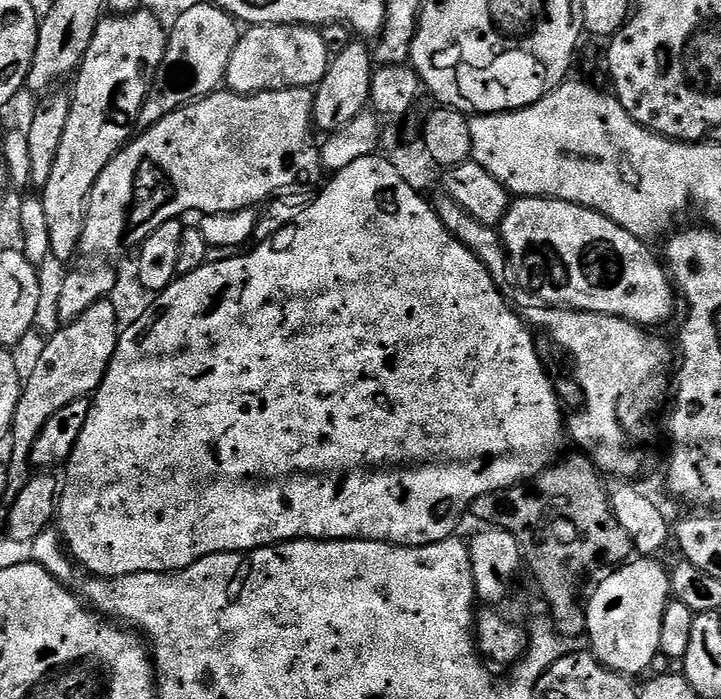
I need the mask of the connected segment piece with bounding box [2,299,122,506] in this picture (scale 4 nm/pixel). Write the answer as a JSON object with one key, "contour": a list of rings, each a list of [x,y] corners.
{"contour":[[[107,299],[98,301],[74,323],[63,325],[55,335],[49,337],[37,369],[23,383],[18,409],[14,414],[10,437],[12,450],[7,461],[6,494],[2,497],[5,505],[11,505],[28,486],[32,475],[31,456],[34,442],[45,428],[46,422],[58,410],[62,410],[63,406],[87,399],[99,388],[117,350],[121,331],[116,310]]]}

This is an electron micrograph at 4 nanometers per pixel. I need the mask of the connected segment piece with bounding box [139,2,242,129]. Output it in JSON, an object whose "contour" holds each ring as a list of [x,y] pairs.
{"contour":[[[200,2],[175,17],[170,24],[168,45],[160,69],[156,71],[156,79],[152,81],[142,106],[139,127],[152,128],[171,112],[217,91],[225,83],[230,54],[234,54],[234,46],[238,46],[241,35],[242,28],[236,17],[219,8],[215,2]]]}

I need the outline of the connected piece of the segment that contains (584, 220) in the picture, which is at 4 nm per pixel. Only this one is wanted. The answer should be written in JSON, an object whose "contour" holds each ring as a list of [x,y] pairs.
{"contour":[[[522,196],[513,199],[508,205],[508,212],[504,216],[504,221],[498,226],[500,239],[504,245],[504,250],[508,254],[511,267],[516,267],[516,272],[520,275],[520,280],[524,284],[529,284],[532,288],[540,288],[540,296],[545,305],[559,306],[562,308],[572,308],[576,312],[597,312],[598,314],[610,314],[620,316],[632,324],[641,326],[652,326],[648,324],[664,324],[672,316],[672,311],[678,304],[678,293],[673,285],[672,277],[668,275],[668,269],[662,263],[661,257],[656,256],[648,249],[649,245],[645,241],[639,240],[630,230],[622,230],[618,222],[606,218],[602,213],[590,210],[581,204],[566,202],[565,200],[549,200],[547,196]]]}

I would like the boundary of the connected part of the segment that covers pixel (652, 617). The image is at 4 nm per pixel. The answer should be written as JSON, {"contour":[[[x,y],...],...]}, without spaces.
{"contour":[[[632,558],[619,565],[596,589],[592,597],[587,597],[584,609],[584,622],[586,625],[586,640],[589,640],[590,651],[605,667],[614,672],[619,672],[627,678],[640,676],[652,663],[656,656],[661,655],[660,639],[664,615],[670,603],[672,593],[672,577],[669,569],[659,564],[656,558]]]}

